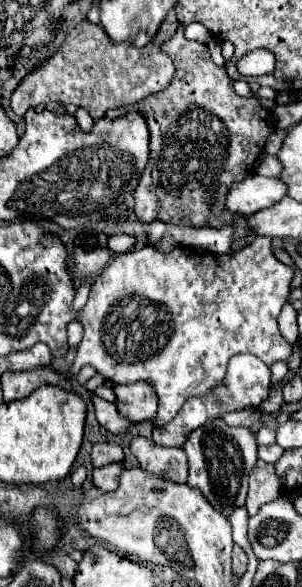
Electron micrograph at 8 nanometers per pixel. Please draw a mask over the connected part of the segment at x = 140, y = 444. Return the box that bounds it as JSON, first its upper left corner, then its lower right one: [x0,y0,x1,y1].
[131,438,187,484]

